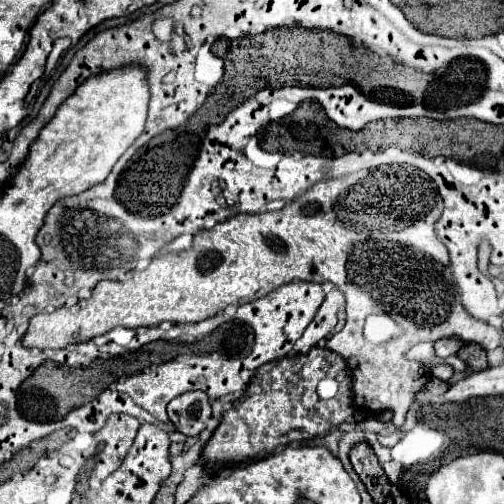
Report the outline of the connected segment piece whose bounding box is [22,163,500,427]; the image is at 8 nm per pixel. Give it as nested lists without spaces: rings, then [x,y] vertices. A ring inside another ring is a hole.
[[[402,163],[400,167],[398,165],[384,165],[384,167],[378,167],[378,169],[372,169],[372,171],[358,171],[358,173],[352,173],[348,177],[340,177],[340,179],[326,179],[326,181],[320,181],[314,187],[310,187],[304,195],[300,195],[298,199],[294,199],[290,205],[286,205],[280,211],[262,213],[262,215],[248,215],[248,213],[244,213],[244,215],[236,215],[236,217],[230,217],[230,219],[222,221],[222,223],[214,225],[212,229],[200,231],[194,237],[194,243],[192,243],[192,247],[188,251],[160,255],[160,257],[152,259],[150,265],[144,271],[136,271],[132,275],[132,279],[128,279],[124,283],[122,281],[100,281],[92,289],[90,299],[78,301],[74,307],[60,307],[60,309],[56,309],[52,313],[34,315],[30,319],[30,327],[28,327],[26,335],[22,337],[22,345],[24,347],[38,347],[38,349],[64,349],[70,343],[82,343],[82,341],[90,341],[92,337],[104,335],[104,333],[112,331],[114,327],[132,327],[134,329],[134,327],[154,327],[154,325],[158,325],[162,321],[174,321],[174,323],[204,321],[208,317],[214,317],[226,305],[244,305],[244,303],[256,301],[256,299],[268,295],[270,291],[274,291],[276,287],[292,283],[292,281],[312,281],[312,283],[326,283],[326,281],[330,281],[346,297],[346,325],[344,325],[344,329],[340,333],[336,333],[326,343],[326,347],[332,349],[334,353],[342,355],[348,361],[348,365],[352,369],[352,391],[354,391],[354,401],[356,401],[358,409],[372,411],[372,413],[392,411],[392,423],[396,427],[400,427],[404,423],[404,419],[406,419],[406,411],[408,411],[410,403],[414,401],[416,393],[432,377],[430,371],[422,369],[420,363],[406,363],[406,353],[408,353],[410,347],[414,347],[416,343],[422,343],[422,341],[438,341],[438,339],[446,339],[446,337],[458,337],[464,343],[478,343],[486,351],[496,349],[498,343],[500,343],[500,329],[490,327],[488,323],[470,317],[464,311],[462,303],[460,303],[460,297],[458,297],[458,291],[456,291],[456,283],[454,283],[454,277],[452,277],[452,269],[450,269],[448,251],[440,243],[440,239],[436,237],[436,231],[434,231],[434,225],[440,219],[440,213],[442,213],[442,197],[440,197],[438,189],[436,189],[434,181],[422,169],[418,169],[418,167],[410,165],[410,163]]]

